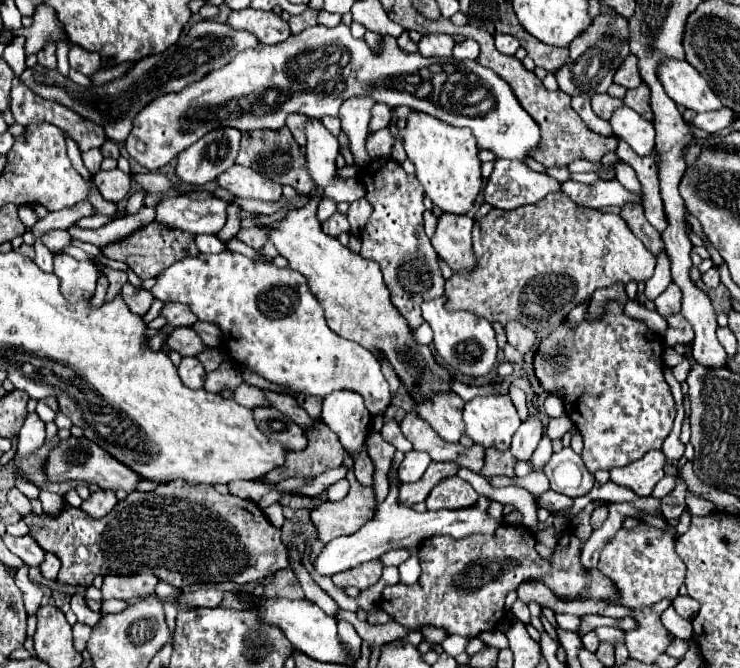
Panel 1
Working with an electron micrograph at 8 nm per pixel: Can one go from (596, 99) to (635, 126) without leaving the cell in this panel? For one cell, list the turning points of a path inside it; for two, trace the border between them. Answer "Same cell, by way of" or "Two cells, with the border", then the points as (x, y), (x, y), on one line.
Two cells, with the border (609, 121), (611, 119), (612, 113), (620, 105), (623, 105), (624, 103)

